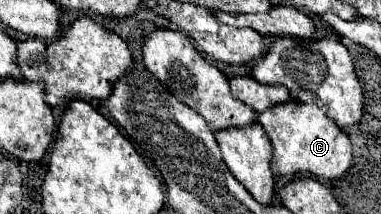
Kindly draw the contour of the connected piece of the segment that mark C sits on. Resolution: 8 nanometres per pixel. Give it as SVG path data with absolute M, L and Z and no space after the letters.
M296 99L272 105L258 113L258 123L264 127L272 143L270 169L276 175L312 173L322 179L338 179L352 165L352 145L348 135L326 117L326 111L314 103L300 103Z

